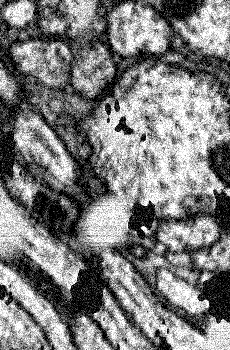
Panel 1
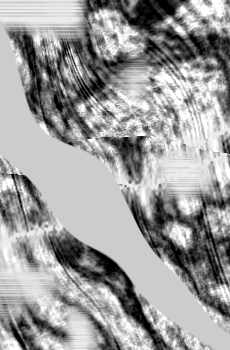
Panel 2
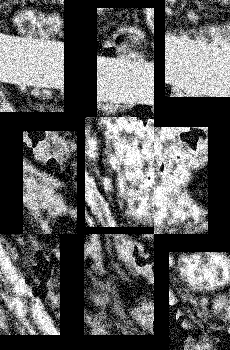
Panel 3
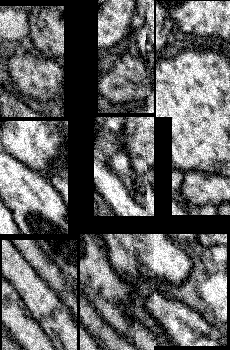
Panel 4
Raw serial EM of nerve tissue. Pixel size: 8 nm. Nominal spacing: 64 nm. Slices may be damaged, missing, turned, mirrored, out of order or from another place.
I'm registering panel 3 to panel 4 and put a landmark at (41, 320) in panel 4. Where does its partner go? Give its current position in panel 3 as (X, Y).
(16, 308)

